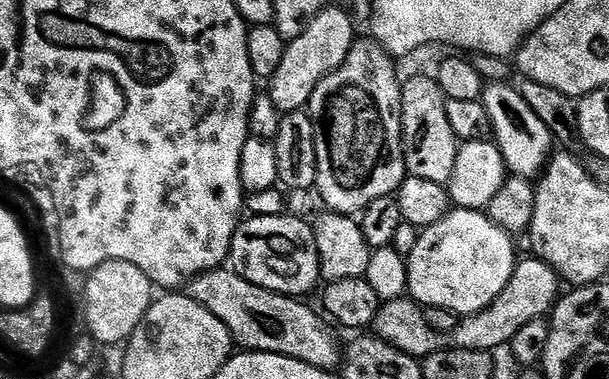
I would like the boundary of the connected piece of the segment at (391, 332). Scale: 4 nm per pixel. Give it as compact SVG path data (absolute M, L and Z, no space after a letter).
M535 255L517 260L510 283L482 311L461 316L449 333L439 333L426 323L424 309L411 296L395 297L393 301L383 302L375 315L374 333L380 340L390 343L398 351L417 359L429 357L443 349L461 349L462 351L497 351L507 346L518 335L526 323L543 315L551 314L558 298L561 296L562 278L547 261Z

